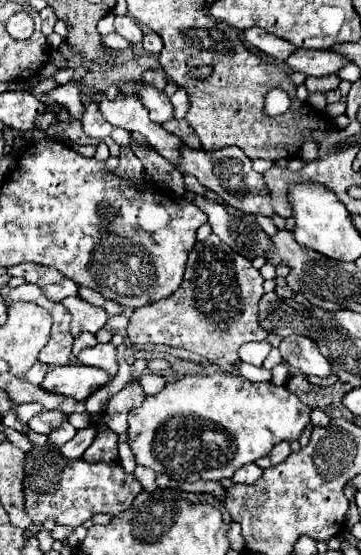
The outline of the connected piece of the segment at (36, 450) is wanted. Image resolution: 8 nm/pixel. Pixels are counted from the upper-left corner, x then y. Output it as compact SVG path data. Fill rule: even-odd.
M34 446L24 460L26 512L38 526L48 518L52 518L56 524L82 526L98 512L116 516L130 508L142 490L144 488L134 474L126 474L120 464L90 464L82 458L66 460L60 450L52 446Z

